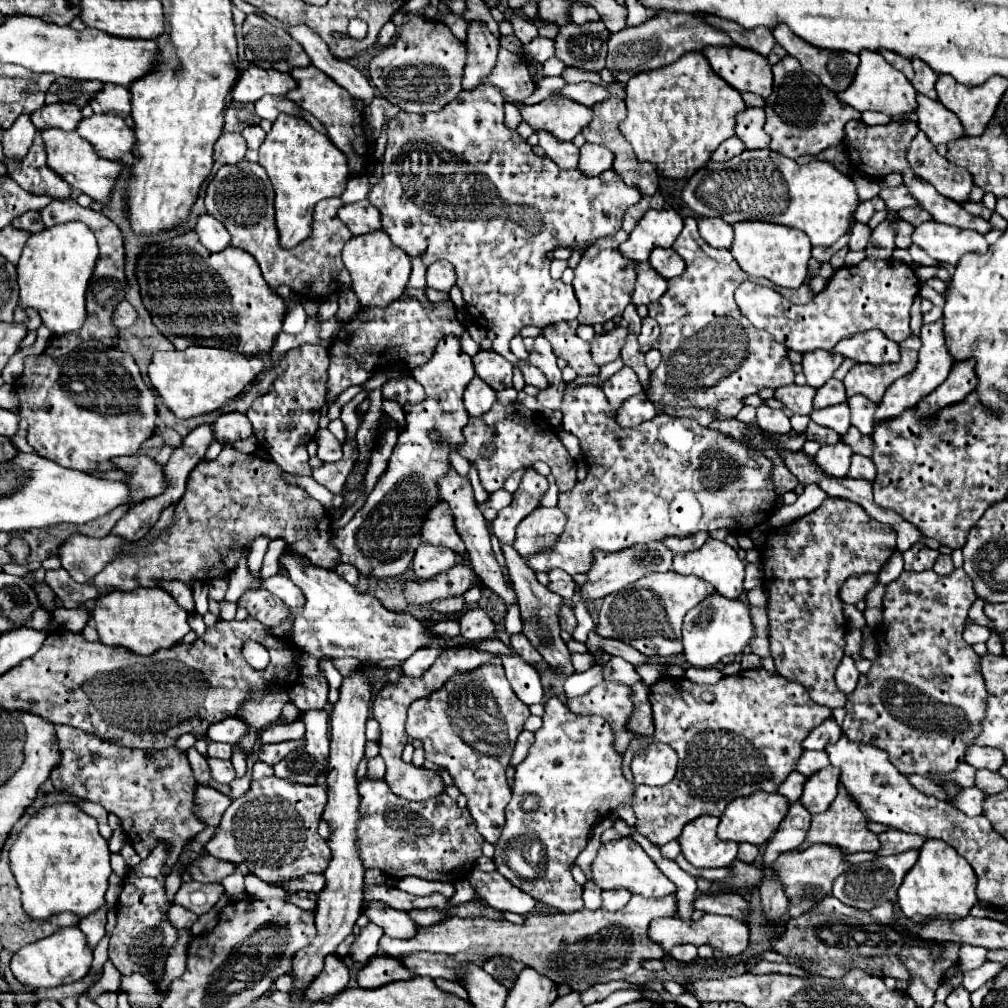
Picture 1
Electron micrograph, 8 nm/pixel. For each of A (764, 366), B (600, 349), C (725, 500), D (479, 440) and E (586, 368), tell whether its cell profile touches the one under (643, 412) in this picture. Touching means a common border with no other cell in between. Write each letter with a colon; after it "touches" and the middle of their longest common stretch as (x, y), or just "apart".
A: touches (651, 402)
B: apart
C: touches (632, 426)
D: apart
E: apart

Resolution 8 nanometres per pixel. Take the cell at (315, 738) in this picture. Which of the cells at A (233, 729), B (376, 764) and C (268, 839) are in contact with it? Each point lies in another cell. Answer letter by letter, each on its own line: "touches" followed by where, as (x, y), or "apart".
A: apart
B: apart
C: touches (300, 783)

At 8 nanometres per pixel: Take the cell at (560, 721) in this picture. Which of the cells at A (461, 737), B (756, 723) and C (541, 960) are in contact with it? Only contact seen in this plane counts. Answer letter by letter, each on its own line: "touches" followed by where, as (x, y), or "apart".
A: touches (504, 817)
B: touches (622, 770)
C: touches (570, 913)

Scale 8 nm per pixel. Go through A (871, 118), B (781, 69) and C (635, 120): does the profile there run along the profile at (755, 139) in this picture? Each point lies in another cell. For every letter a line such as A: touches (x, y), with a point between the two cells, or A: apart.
A: apart
B: touches (765, 129)
C: touches (734, 119)

